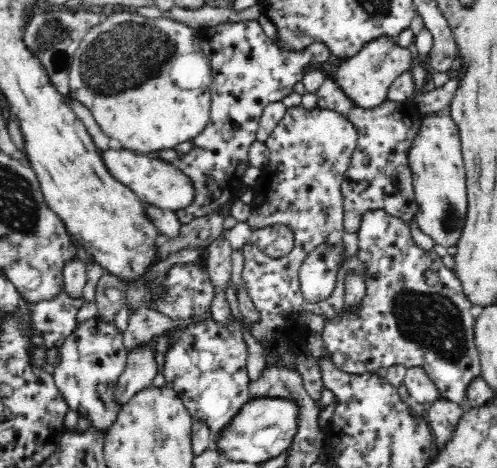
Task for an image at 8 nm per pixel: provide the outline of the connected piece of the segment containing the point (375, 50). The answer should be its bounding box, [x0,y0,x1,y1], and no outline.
[334,39,412,110]

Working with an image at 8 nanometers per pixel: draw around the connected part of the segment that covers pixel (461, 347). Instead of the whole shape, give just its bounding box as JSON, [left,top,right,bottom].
[319,210,481,411]

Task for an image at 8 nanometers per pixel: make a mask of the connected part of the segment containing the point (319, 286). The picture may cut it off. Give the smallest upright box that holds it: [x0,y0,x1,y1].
[300,244,341,303]

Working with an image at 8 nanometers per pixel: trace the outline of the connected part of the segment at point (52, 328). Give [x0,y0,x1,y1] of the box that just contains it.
[28,292,84,346]

